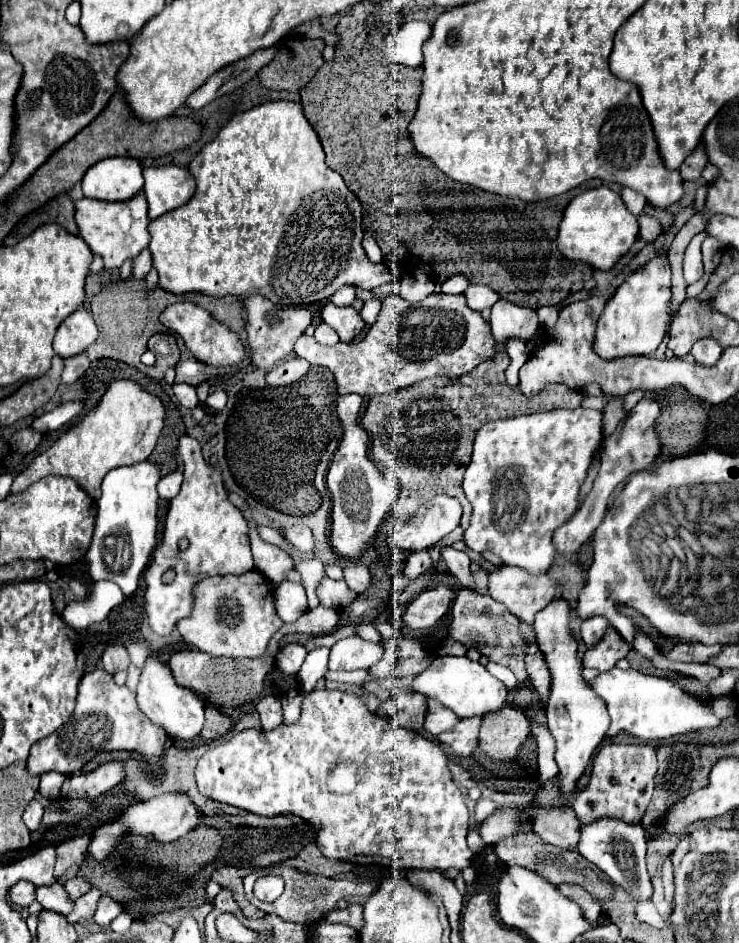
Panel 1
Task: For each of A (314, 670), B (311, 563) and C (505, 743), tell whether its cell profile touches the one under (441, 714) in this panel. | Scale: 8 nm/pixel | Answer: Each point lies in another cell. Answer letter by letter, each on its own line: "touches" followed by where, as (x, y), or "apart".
A: apart
B: apart
C: apart

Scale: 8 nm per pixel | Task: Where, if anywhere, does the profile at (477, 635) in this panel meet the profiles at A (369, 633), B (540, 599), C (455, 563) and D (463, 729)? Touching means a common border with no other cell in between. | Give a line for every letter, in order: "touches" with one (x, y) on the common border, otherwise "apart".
A: apart
B: touches (504, 606)
C: touches (467, 590)
D: apart

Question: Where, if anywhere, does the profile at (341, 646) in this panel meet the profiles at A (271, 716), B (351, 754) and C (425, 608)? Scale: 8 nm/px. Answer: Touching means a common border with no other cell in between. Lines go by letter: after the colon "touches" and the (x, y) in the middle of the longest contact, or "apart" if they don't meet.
A: apart
B: apart
C: apart

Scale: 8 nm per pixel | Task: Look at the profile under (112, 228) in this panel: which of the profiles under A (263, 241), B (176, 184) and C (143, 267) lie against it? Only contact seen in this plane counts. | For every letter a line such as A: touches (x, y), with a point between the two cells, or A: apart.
A: touches (149, 233)
B: touches (147, 204)
C: touches (140, 252)

